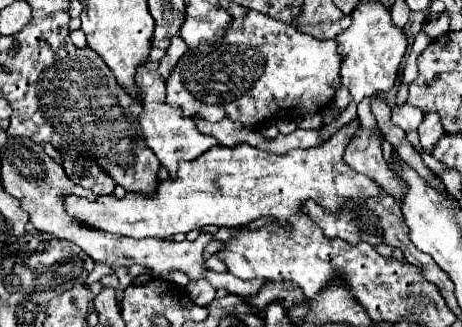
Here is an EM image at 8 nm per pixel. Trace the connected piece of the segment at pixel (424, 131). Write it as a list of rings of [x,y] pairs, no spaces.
[[[435,113],[425,115],[425,119],[417,131],[419,131],[419,141],[421,141],[421,147],[425,153],[431,153],[431,147],[435,147],[435,143],[445,135],[445,131],[439,123],[439,115],[435,115]]]

